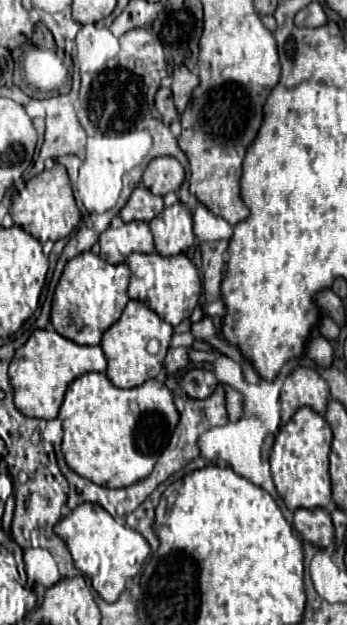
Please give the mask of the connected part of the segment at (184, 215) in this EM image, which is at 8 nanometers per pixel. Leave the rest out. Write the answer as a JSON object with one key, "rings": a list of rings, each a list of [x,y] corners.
{"rings":[[[182,203],[166,207],[148,225],[154,235],[156,251],[160,255],[184,253],[194,243],[192,213]]]}

